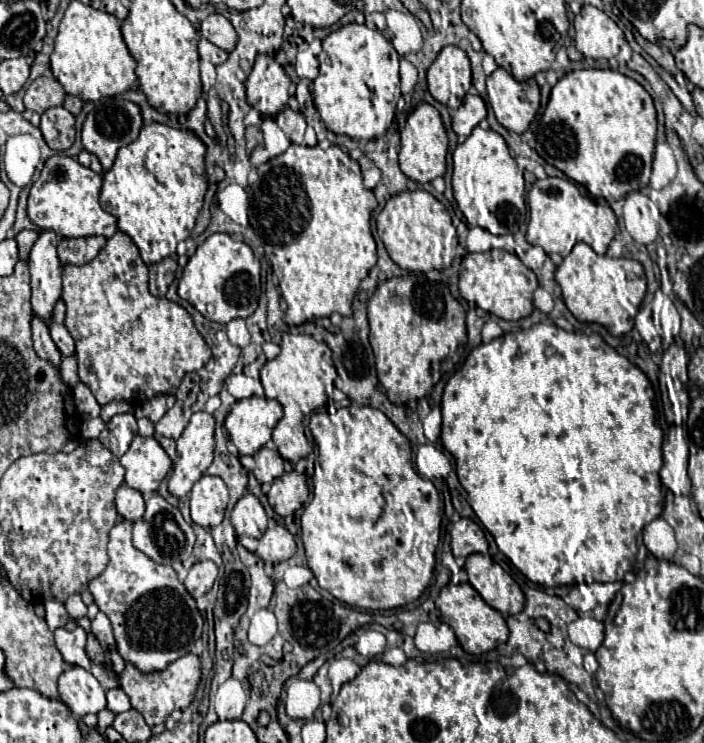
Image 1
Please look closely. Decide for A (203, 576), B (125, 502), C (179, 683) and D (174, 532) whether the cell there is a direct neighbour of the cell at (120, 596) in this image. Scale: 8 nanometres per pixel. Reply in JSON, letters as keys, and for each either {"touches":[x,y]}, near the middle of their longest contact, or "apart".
{"A":{"touches":[187,590]},"B":{"touches":[126,518]},"C":{"touches":[155,670]},"D":{"touches":[144,552]}}

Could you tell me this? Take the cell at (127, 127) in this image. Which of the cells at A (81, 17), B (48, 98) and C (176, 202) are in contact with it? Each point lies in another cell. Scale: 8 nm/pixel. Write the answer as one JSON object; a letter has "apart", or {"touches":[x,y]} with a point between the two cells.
{"A":{"touches":[108,96]},"B":"apart","C":{"touches":[124,146]}}

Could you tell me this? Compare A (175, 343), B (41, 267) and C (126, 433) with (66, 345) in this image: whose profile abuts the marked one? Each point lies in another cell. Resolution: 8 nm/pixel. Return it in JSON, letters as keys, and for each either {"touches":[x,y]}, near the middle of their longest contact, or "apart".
{"A":{"touches":[67,327]},"B":{"touches":[51,310]},"C":"apart"}

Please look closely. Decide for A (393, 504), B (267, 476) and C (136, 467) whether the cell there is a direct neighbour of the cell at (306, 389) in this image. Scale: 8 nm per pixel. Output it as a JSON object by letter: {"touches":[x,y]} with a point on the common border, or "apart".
{"A":{"touches":[333,411]},"B":{"touches":[278,451]},"C":"apart"}

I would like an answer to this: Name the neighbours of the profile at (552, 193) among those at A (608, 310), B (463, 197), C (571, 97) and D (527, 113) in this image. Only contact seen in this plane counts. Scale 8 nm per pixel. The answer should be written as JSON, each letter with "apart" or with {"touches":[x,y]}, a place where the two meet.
{"A":{"touches":[589,246]},"B":{"touches":[526,206]},"C":{"touches":[574,182]},"D":"apart"}

